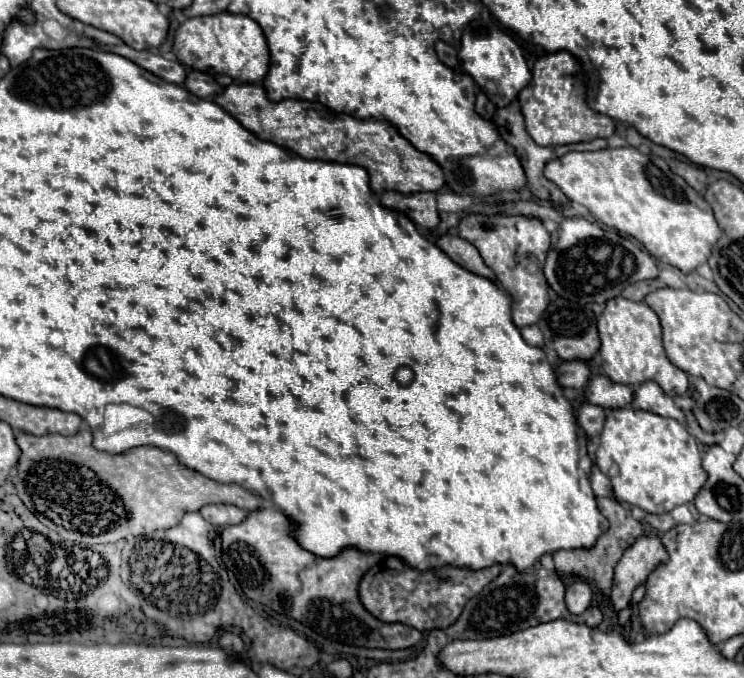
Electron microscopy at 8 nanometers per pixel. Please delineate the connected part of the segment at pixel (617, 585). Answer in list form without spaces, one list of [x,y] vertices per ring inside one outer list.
[[[657,534],[641,536],[633,546],[629,546],[615,566],[615,582],[611,592],[611,602],[615,612],[623,610],[637,586],[645,584],[649,574],[667,562],[667,550]]]

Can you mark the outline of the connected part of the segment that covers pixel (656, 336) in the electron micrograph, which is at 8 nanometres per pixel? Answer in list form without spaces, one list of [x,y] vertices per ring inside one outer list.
[[[623,296],[611,298],[597,320],[601,336],[601,360],[605,374],[619,384],[639,386],[647,380],[657,382],[667,394],[679,396],[689,390],[687,374],[669,362],[661,342],[661,324],[657,314],[645,302],[633,302]]]

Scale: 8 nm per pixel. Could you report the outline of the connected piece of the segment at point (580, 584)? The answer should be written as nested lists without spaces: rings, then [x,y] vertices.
[[[585,580],[573,582],[565,592],[565,604],[571,614],[583,614],[591,604],[591,586]]]

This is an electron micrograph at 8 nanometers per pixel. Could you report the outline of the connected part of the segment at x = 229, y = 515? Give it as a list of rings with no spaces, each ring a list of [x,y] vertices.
[[[207,504],[201,510],[201,516],[211,522],[215,528],[223,528],[223,526],[231,526],[231,524],[239,524],[243,522],[243,518],[247,516],[247,510],[237,508],[233,504]]]

